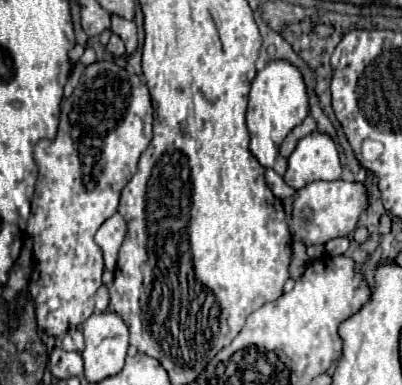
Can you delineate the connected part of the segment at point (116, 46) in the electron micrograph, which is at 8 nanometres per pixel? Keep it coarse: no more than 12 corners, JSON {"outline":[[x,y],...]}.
{"outline":[[112,33],[106,49],[116,57],[126,53],[124,43]]}

